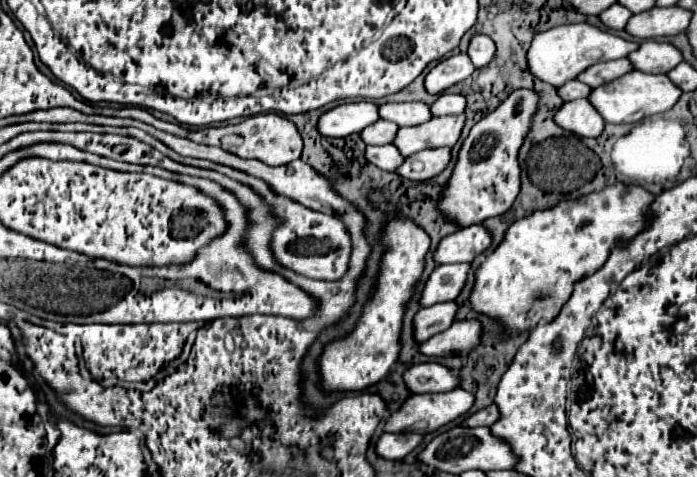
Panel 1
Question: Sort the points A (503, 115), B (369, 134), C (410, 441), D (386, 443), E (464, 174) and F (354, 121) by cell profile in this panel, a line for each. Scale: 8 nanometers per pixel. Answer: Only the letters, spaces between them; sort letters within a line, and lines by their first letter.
A E
B
C D
F

